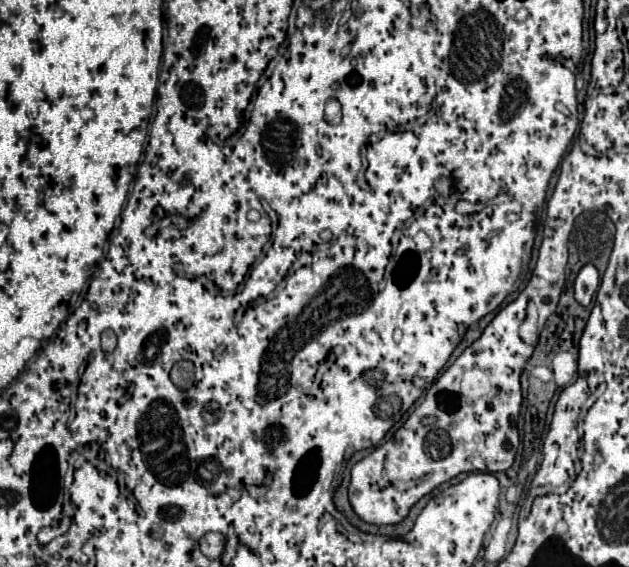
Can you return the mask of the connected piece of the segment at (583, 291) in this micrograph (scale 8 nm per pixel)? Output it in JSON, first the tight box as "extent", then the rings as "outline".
{"extent":[574,264,601,306],"outline":[[[586,264],[578,276],[576,276],[576,282],[574,282],[574,296],[576,300],[582,304],[582,306],[588,306],[600,286],[601,277],[596,270],[594,264]]]}

